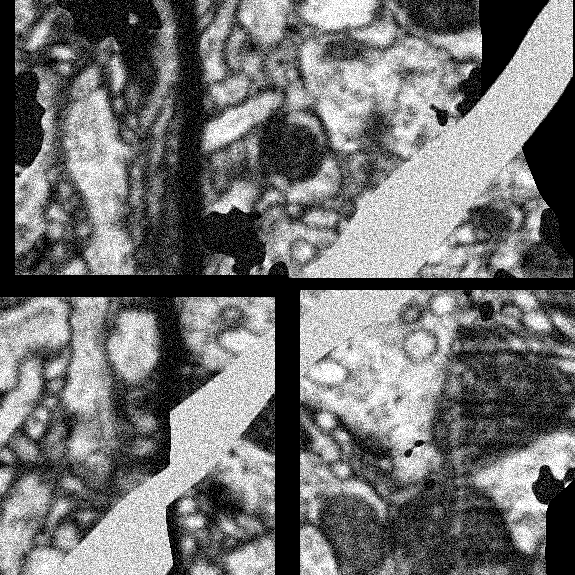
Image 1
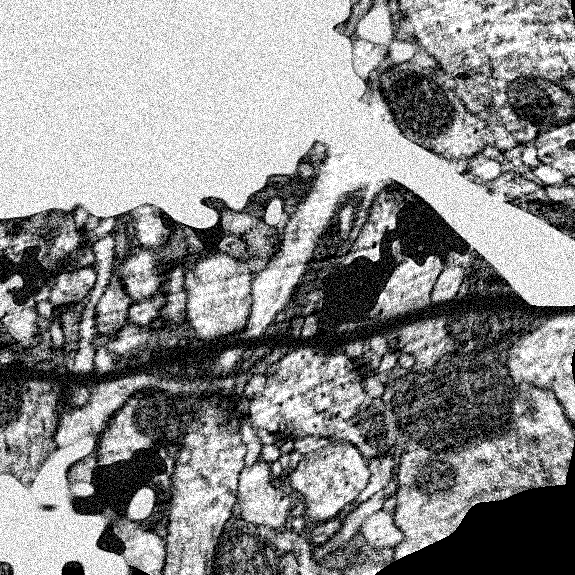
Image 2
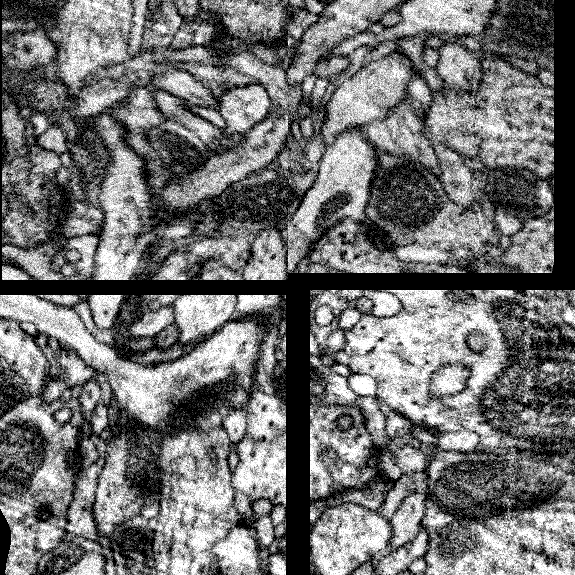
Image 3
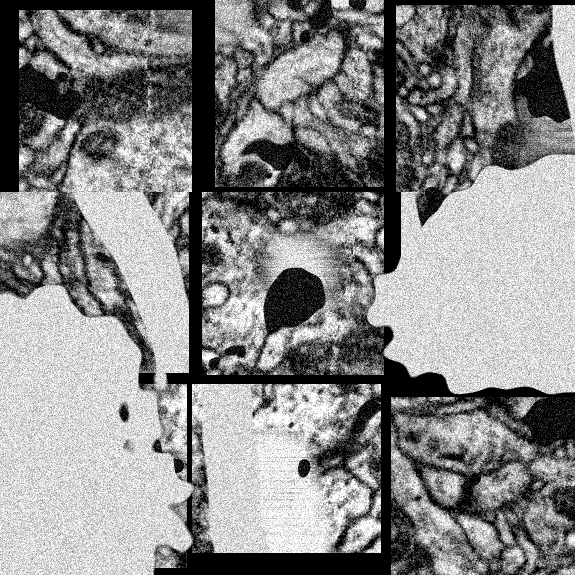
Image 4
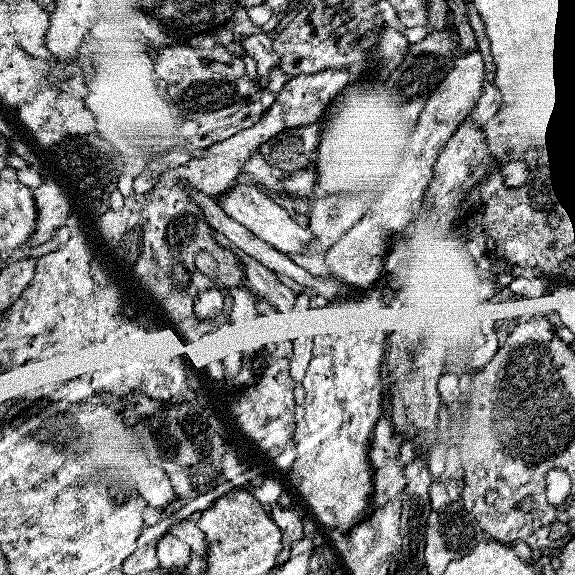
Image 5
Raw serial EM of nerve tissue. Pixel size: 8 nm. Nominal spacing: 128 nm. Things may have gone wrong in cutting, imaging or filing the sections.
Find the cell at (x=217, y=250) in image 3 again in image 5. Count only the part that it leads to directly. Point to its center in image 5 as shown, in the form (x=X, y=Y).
(x=248, y=205)

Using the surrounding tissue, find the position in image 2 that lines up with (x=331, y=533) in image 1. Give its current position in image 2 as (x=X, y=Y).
(x=353, y=433)

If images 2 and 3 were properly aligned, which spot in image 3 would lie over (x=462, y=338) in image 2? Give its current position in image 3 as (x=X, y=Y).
(x=508, y=438)

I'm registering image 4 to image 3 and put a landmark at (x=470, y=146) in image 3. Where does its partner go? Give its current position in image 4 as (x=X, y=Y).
(x=357, y=128)

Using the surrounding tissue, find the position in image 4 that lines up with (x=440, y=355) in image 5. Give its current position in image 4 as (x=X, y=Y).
(x=474, y=157)

